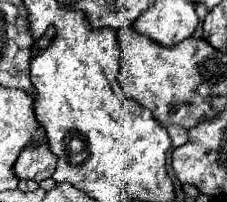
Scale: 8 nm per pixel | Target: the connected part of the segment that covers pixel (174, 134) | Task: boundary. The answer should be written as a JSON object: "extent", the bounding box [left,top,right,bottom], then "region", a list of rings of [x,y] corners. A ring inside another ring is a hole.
{"extent":[167,126,189,148],"region":[[[171,126],[171,128],[167,128],[167,130],[169,130],[169,136],[171,136],[171,140],[173,140],[173,148],[177,148],[177,146],[181,146],[181,144],[185,144],[185,142],[189,140],[187,130],[183,130],[183,128],[179,128],[179,126]]]}

